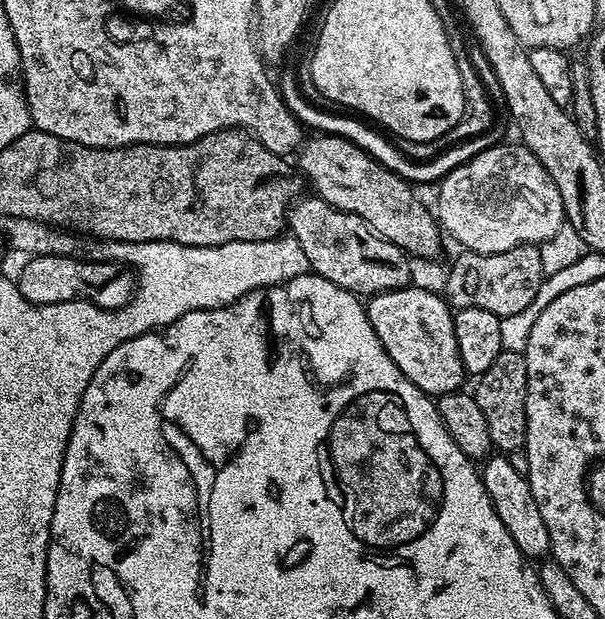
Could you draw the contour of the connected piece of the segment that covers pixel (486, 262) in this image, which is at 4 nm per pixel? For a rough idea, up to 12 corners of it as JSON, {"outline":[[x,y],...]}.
{"outline":[[538,246],[459,255],[454,310],[502,319],[528,308],[544,273]]}

